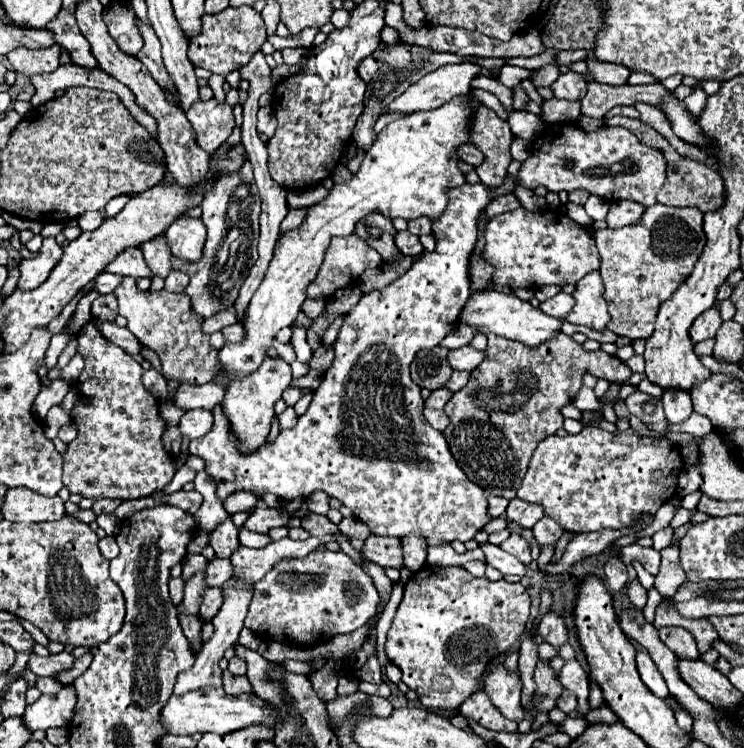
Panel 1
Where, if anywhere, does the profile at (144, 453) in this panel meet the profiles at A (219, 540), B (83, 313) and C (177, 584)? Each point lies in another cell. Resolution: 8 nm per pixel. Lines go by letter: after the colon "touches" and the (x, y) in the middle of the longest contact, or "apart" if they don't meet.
A: apart
B: touches (83, 324)
C: apart

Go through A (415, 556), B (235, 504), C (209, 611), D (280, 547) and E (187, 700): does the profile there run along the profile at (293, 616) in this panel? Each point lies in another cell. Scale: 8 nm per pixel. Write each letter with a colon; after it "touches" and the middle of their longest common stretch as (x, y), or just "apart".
A: apart
B: apart
C: apart
D: touches (279, 562)
E: touches (248, 606)

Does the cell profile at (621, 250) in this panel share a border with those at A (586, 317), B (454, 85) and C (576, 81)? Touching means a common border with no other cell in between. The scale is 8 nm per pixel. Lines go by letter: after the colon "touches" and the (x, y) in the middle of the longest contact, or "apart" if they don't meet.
A: touches (605, 300)
B: apart
C: apart

